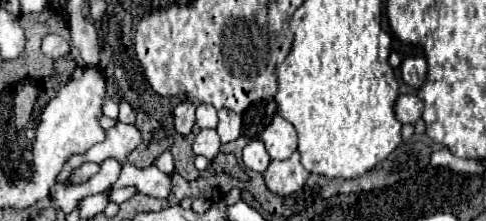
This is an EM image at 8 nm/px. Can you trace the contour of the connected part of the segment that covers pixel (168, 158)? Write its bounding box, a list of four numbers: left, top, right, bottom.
[153,150,173,174]

